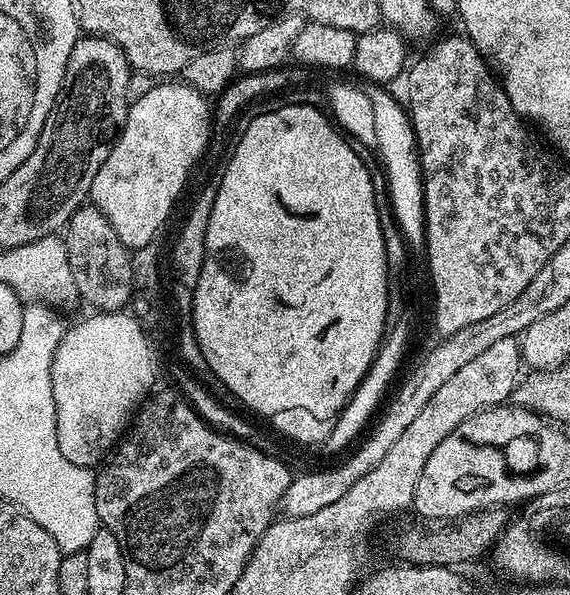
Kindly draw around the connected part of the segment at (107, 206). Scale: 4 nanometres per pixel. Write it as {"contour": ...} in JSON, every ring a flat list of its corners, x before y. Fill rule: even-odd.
{"contour":[[167,80,164,84,156,84,153,89,141,99,130,103,127,111,127,123,119,131,105,164,93,176,93,184,89,195,90,201,113,224,113,232,126,246,128,251,135,252,140,243,151,237,156,228,163,228,163,214,170,207,175,191,179,190,179,183,183,181,183,174,196,169,199,157,207,146,207,137,213,134,213,110,204,95,179,80]]}

